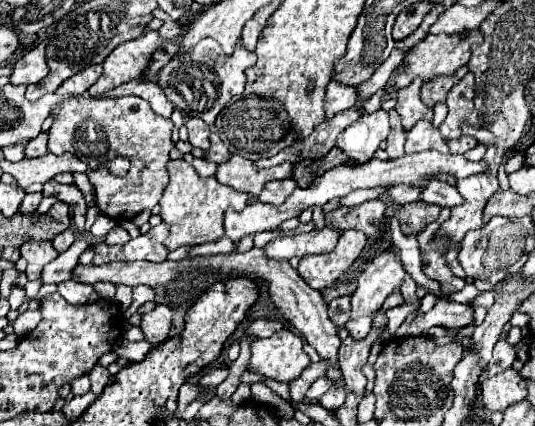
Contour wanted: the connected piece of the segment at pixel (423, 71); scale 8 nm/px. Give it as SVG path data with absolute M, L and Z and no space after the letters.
M473 29L473 31L465 31L461 35L427 35L427 39L423 39L419 45L415 45L407 57L407 69L397 77L395 81L395 89L401 89L405 85L409 85L415 77L421 77L423 81L433 79L435 75L451 75L455 69L459 69L461 65L465 65L471 57L471 45L473 43L481 43L483 41L483 33L481 29Z

